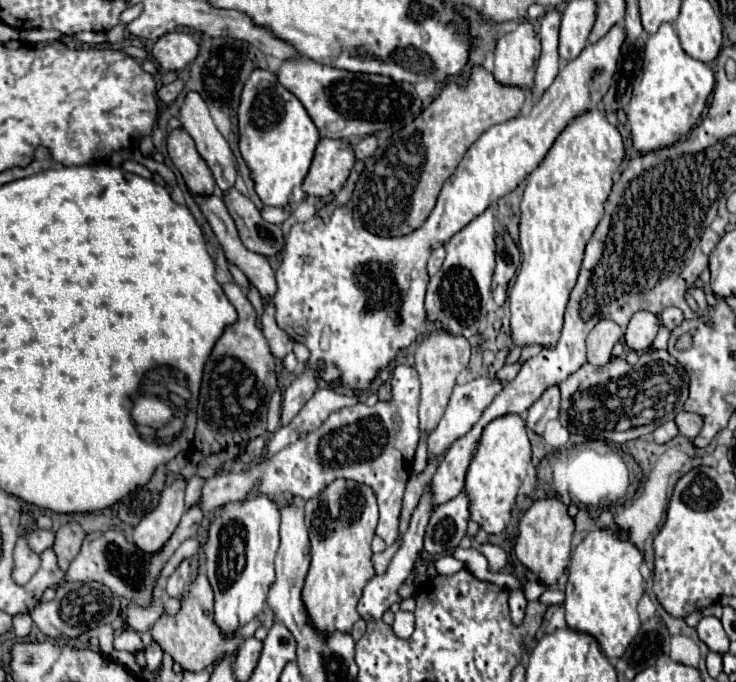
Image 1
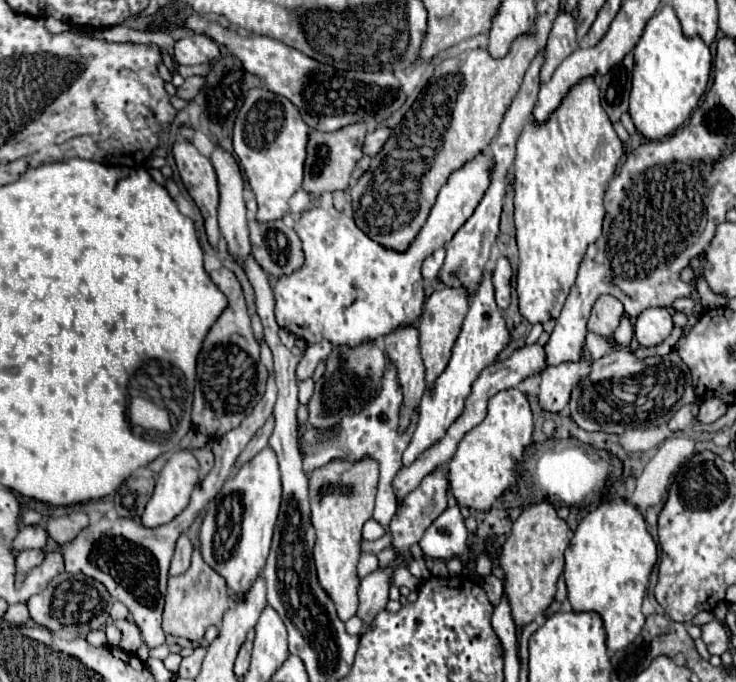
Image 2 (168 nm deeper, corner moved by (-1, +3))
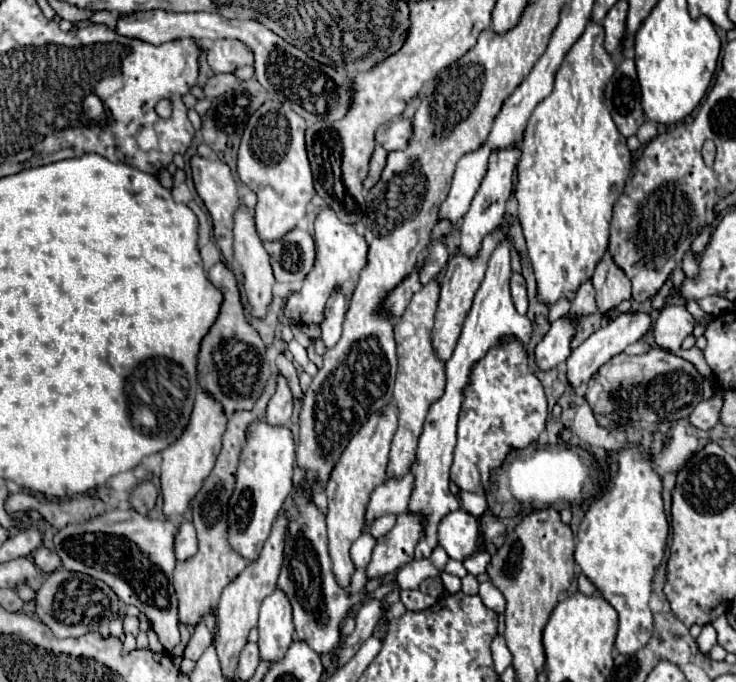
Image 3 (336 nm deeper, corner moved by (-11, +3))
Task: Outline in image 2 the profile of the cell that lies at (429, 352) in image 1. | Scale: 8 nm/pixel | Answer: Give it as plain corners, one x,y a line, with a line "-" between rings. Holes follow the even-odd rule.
438,289
430,295
430,299
424,303
424,313
418,321
418,331
420,331
420,355
426,367
426,381
430,391
434,389
436,379
444,373
450,357
452,357
452,347
460,335
462,323
466,319
466,309
468,309
468,293
466,289

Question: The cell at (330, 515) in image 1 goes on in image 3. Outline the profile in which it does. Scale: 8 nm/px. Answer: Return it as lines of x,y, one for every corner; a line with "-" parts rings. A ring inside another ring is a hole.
386,403
380,411
368,417
368,421
360,427
360,431
350,439
348,447
344,449
340,461
336,463
330,481
326,485
328,497
328,549
334,567
334,575
340,587
350,583
350,575
354,573
354,565
350,561
350,545
362,535
364,527
364,505
368,505
368,497
372,489
386,481
386,465
388,465
388,451
390,441
398,427
398,409
394,403

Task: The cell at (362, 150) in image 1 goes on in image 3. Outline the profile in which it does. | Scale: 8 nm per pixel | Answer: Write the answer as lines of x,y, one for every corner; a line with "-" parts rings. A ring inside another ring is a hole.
394,119
390,123
384,123
376,131
376,141
386,151
406,149
410,139
412,139
412,119

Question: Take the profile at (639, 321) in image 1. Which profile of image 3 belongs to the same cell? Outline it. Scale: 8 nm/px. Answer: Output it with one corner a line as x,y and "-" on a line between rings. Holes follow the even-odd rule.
666,305
660,309
658,319
654,321
654,339
656,345
676,353
682,347
682,341
692,335
696,319
686,311
684,305

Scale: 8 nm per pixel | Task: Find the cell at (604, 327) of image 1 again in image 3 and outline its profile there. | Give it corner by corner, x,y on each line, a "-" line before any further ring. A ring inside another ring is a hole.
608,251
602,255
600,263
596,265
592,283
596,289
596,305
598,305
600,313
608,313
620,301
630,299
630,279
614,263
614,259

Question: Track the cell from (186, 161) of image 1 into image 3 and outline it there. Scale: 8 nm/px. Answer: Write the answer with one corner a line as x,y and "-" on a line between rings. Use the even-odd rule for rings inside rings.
192,157
190,161
192,165
192,179
196,185
196,191
200,195
200,199
204,201
206,209
210,211
210,217
214,221
214,239
216,245
220,247
226,263
232,263
232,227
234,227
234,213
240,209
240,195
236,189
236,181
230,173
230,167
222,161
210,161
210,159
202,159
202,157

